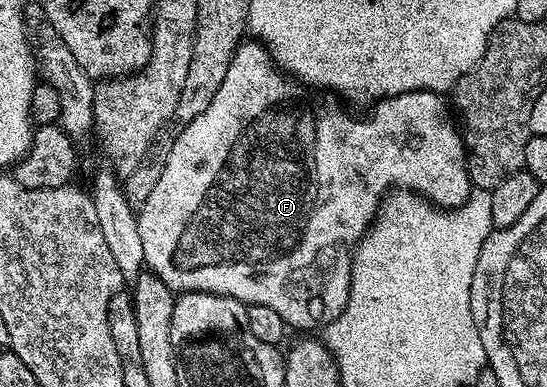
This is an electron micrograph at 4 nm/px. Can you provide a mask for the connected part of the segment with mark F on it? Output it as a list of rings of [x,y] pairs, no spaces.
[[[255,40],[241,42],[234,52],[234,60],[230,60],[226,77],[222,79],[222,88],[218,88],[218,92],[214,92],[214,100],[210,100],[210,108],[202,112],[196,126],[192,125],[192,130],[187,129],[188,134],[180,138],[180,146],[171,147],[171,161],[167,161],[166,168],[161,169],[162,177],[154,187],[154,192],[150,192],[146,204],[139,207],[136,223],[142,236],[142,252],[147,269],[158,275],[173,292],[225,294],[227,298],[236,298],[248,306],[266,304],[274,308],[274,312],[278,312],[278,316],[282,316],[282,320],[286,320],[293,331],[316,332],[328,326],[346,308],[352,283],[352,255],[356,253],[360,239],[368,233],[369,226],[375,222],[380,203],[389,191],[393,188],[407,188],[423,196],[437,208],[462,206],[468,199],[470,183],[462,134],[446,102],[444,107],[440,98],[443,97],[439,93],[430,90],[406,92],[399,94],[397,98],[381,98],[371,107],[372,114],[365,118],[355,118],[344,111],[343,101],[324,92],[313,92],[285,74],[272,59],[268,47]]]

